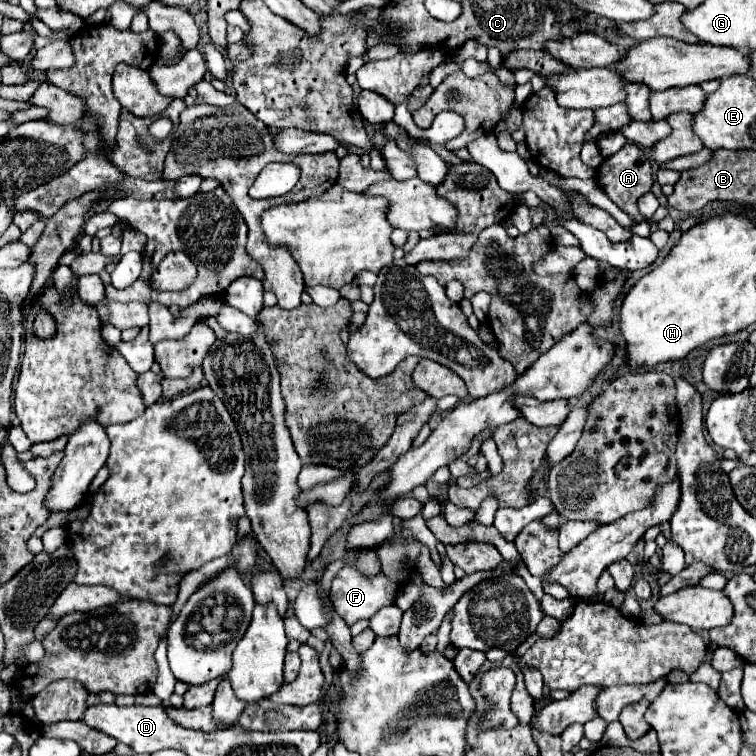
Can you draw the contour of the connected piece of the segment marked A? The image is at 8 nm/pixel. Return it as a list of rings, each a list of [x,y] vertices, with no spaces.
[[[626,143],[616,155],[608,157],[598,169],[596,169],[596,177],[598,177],[598,185],[602,187],[602,191],[630,217],[634,217],[636,221],[642,221],[636,201],[652,191],[652,167],[650,167],[650,159],[648,155],[636,147],[634,143]]]

